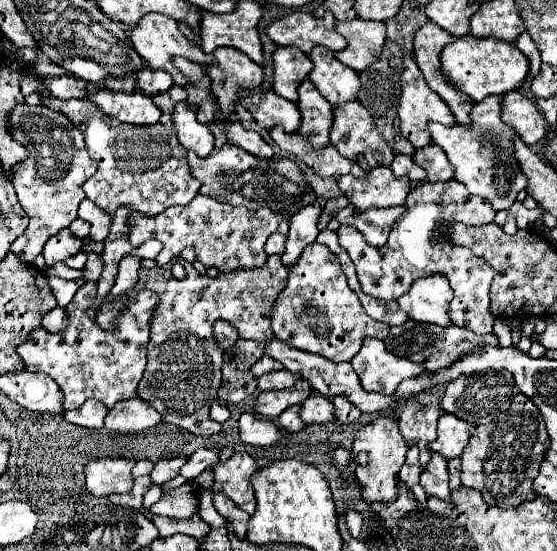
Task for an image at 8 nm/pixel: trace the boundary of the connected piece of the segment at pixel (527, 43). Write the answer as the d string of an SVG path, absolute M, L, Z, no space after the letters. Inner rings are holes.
M527 31L521 33L521 37L517 37L515 45L517 45L517 49L529 59L529 73L531 73L531 75L537 75L537 73L539 73L539 65L541 65L541 57L539 57L539 49L537 49L537 45L533 43L533 39L529 37L529 33L527 33Z

